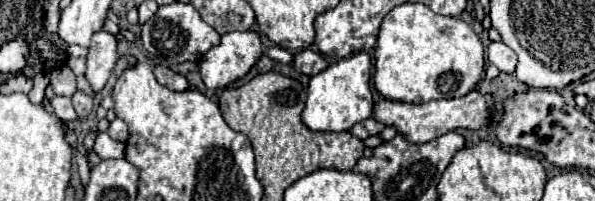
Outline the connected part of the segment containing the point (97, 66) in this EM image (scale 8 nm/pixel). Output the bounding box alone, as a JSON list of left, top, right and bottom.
[85,28,119,91]

